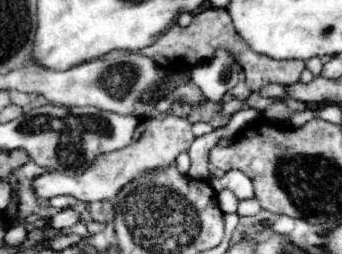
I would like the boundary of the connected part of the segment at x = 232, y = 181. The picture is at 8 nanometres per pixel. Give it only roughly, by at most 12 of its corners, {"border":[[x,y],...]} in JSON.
{"border":[[242,171],[212,177],[216,193],[230,189],[238,201],[252,199],[254,187]]}

